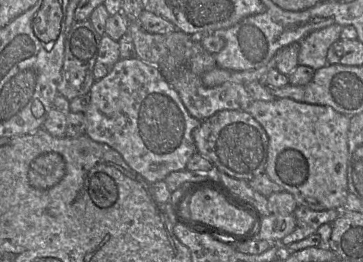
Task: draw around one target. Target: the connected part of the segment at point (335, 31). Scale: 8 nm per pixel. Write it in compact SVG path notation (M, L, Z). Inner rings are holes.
M332 24L325 28L316 30L299 43L301 44L298 54L300 65L309 66L314 70L320 69L327 64L327 52L329 47L341 38L343 26Z

